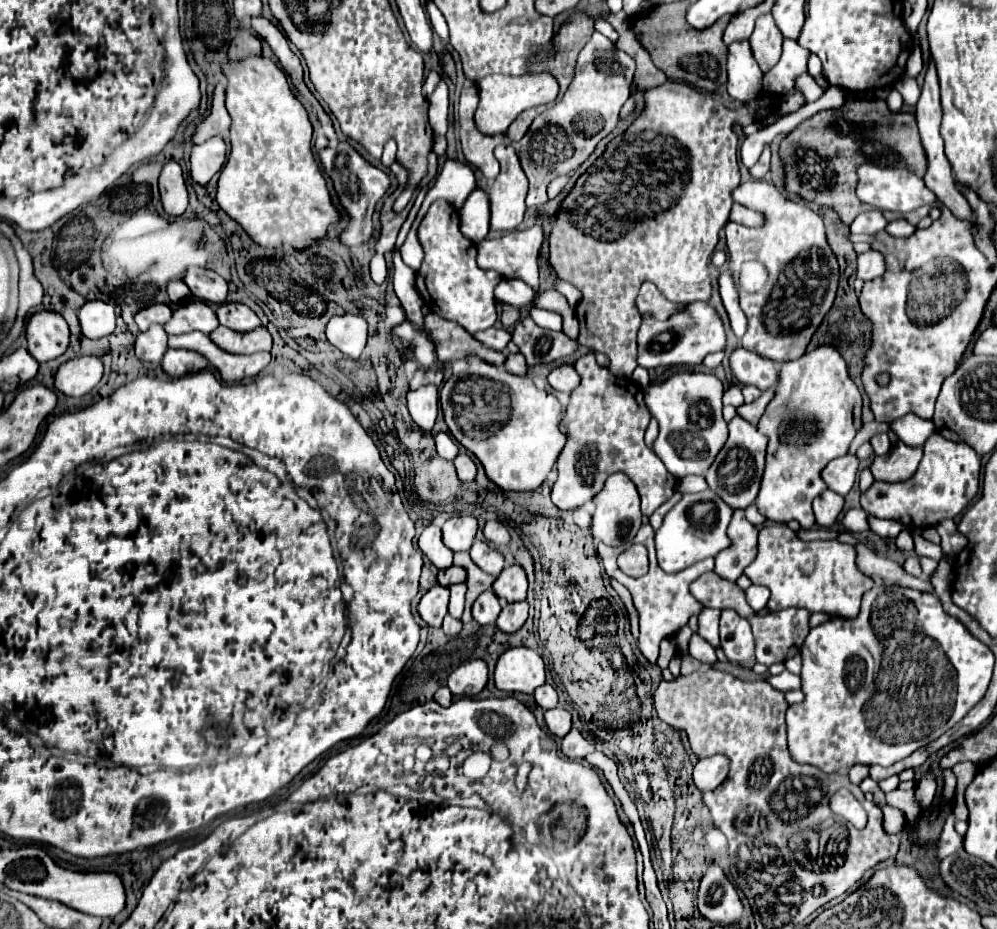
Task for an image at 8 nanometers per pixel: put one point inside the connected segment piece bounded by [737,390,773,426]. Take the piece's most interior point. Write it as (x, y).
(752, 412)

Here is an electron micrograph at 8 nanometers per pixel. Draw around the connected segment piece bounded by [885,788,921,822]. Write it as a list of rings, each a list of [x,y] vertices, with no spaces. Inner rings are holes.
[[[897,788],[897,790],[889,792],[889,794],[885,794],[885,798],[887,798],[889,806],[895,806],[895,808],[899,808],[905,814],[907,822],[915,822],[917,816],[921,816],[921,808],[915,802],[915,792],[913,790],[905,792],[905,790]]]

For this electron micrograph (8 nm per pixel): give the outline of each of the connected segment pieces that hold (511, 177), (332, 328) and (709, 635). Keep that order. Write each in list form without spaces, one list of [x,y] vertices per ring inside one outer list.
[[[499,150],[505,152],[499,158],[501,164],[501,172],[495,178],[495,182],[489,186],[487,194],[489,194],[489,204],[491,204],[491,230],[515,230],[525,214],[525,194],[527,194],[527,176],[523,174],[521,166],[519,166],[519,158],[515,154],[515,150]]]
[[[355,314],[333,316],[327,324],[327,340],[349,358],[357,360],[367,342],[367,322]]]
[[[703,608],[699,614],[699,628],[697,634],[707,640],[713,648],[719,648],[719,621],[721,610],[713,608]]]

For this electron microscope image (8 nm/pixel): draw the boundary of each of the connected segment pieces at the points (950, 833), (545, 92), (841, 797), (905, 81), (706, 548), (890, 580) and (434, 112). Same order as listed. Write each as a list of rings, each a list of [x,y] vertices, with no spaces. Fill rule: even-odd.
[[[950,813],[943,825],[941,838],[939,838],[939,858],[945,858],[949,854],[955,854],[957,850],[963,848],[963,838],[955,832],[956,818],[953,813]]]
[[[495,74],[495,76],[487,76],[479,80],[477,88],[479,88],[481,102],[475,112],[475,124],[487,136],[503,134],[503,130],[509,128],[509,124],[517,118],[519,112],[541,106],[541,104],[549,104],[559,94],[559,86],[555,78],[551,78],[551,74],[527,74],[527,76],[515,76],[515,78]]]
[[[841,788],[833,796],[829,796],[829,808],[831,808],[833,814],[837,814],[837,816],[845,818],[847,822],[851,822],[857,830],[865,828],[867,814],[865,814],[863,806],[855,800],[855,796],[849,790]]]
[[[903,74],[897,82],[895,82],[895,88],[899,90],[899,94],[903,96],[903,102],[907,108],[915,108],[917,106],[917,100],[919,100],[919,86],[917,86],[917,80],[909,78],[907,74]]]
[[[711,490],[699,492],[699,494],[683,494],[683,498],[665,514],[661,528],[655,532],[655,546],[657,546],[657,560],[659,566],[665,572],[679,572],[703,558],[719,554],[719,550],[725,550],[729,546],[727,538],[727,524],[731,520],[733,510]],[[705,502],[709,504],[707,514],[695,518],[693,506]]]
[[[855,544],[855,552],[857,552],[857,568],[863,574],[867,574],[869,578],[873,578],[875,584],[907,586],[907,588],[915,588],[915,590],[923,590],[923,592],[933,592],[933,586],[929,580],[921,580],[921,578],[907,574],[897,562],[877,556],[865,544]]]
[[[441,76],[435,92],[427,100],[429,100],[429,124],[433,128],[433,134],[435,136],[445,136],[447,134],[449,94],[447,94],[447,84],[443,76]]]

